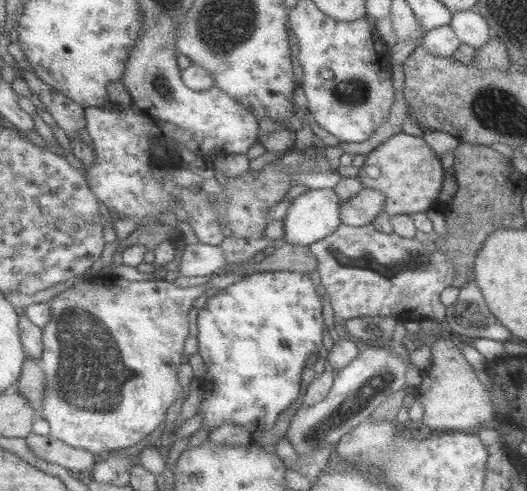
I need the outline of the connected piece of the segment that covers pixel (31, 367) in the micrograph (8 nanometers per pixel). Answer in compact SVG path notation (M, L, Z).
M28 356L24 366L24 373L17 385L19 390L35 406L37 414L43 414L39 404L44 402L48 395L48 378L45 368L43 368L43 361Z

